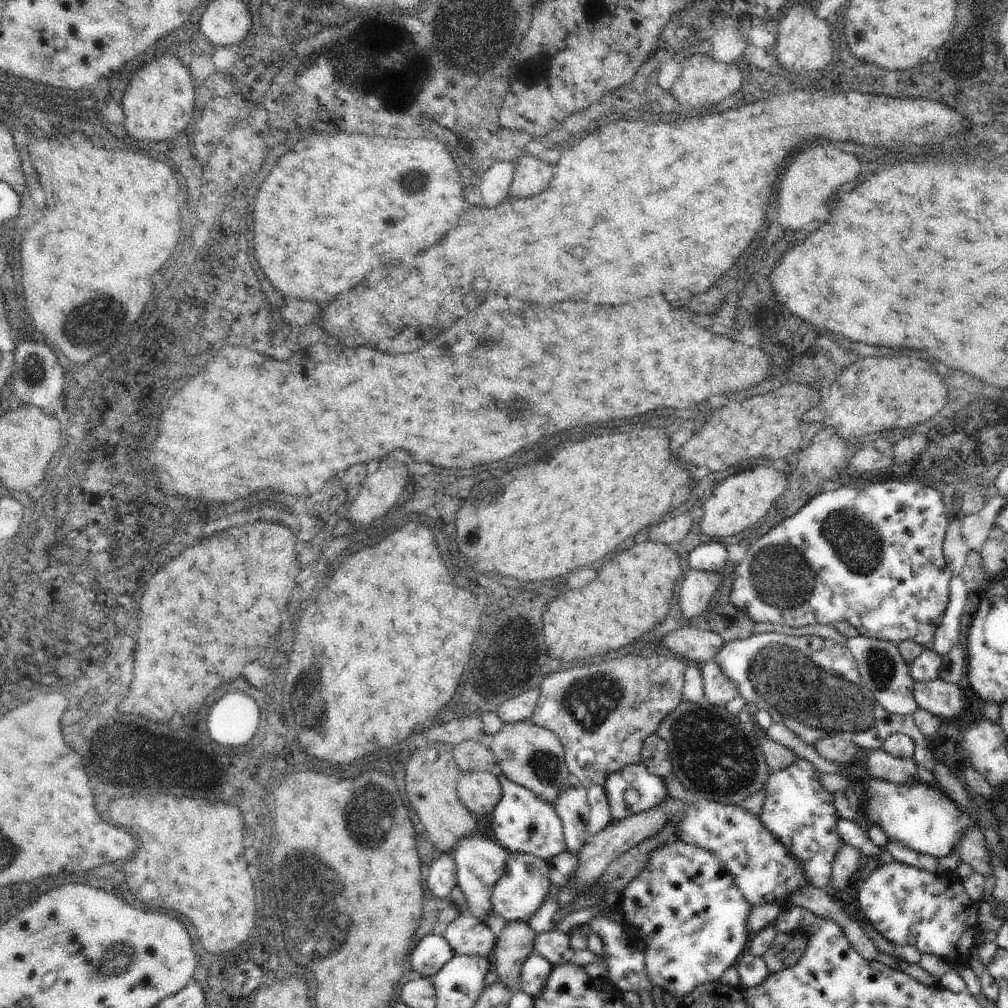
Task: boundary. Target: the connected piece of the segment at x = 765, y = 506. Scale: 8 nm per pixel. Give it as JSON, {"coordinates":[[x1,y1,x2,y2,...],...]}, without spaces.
{"coordinates":[[757,466,755,470,741,470,739,474,723,480,709,500,701,506,703,508,703,518,699,522,701,534,709,538,721,538,721,536,733,536,743,532,745,528,757,524,761,516,771,508,771,504,781,496,785,490,785,480,787,476,779,470,773,470,769,466]]}

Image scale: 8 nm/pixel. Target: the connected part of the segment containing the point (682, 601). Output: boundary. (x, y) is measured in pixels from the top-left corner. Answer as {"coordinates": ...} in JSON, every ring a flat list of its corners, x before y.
{"coordinates":[[689,570,685,574,679,588,679,610,685,620,699,616,703,610,707,610,711,596,717,590,717,584,719,584,717,574,697,570]]}

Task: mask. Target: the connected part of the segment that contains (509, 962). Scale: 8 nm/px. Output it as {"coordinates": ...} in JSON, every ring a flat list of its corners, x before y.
{"coordinates":[[507,920,505,928,497,936,491,950,491,966,497,972,495,980,509,988,509,996,519,990,519,974,533,952,535,938,537,932,533,932,523,920]]}

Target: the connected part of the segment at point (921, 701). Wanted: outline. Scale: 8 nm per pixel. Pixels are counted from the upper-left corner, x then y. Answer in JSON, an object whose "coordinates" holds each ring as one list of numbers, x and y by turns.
{"coordinates":[[945,680,915,682,913,698,919,708,927,710,929,714,935,714,943,722,949,722,955,714,959,714,965,708,961,690]]}

